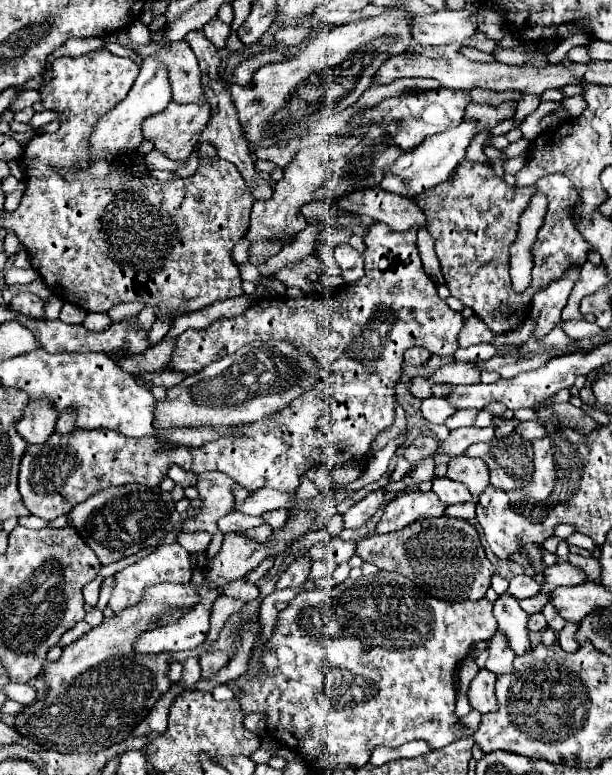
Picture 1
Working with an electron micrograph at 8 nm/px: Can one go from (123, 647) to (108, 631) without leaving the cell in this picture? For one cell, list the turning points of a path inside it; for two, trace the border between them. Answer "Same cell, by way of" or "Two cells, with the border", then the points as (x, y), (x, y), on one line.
Same cell, by way of (118, 638)

